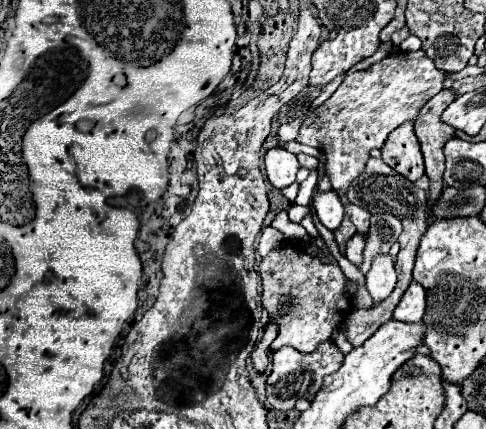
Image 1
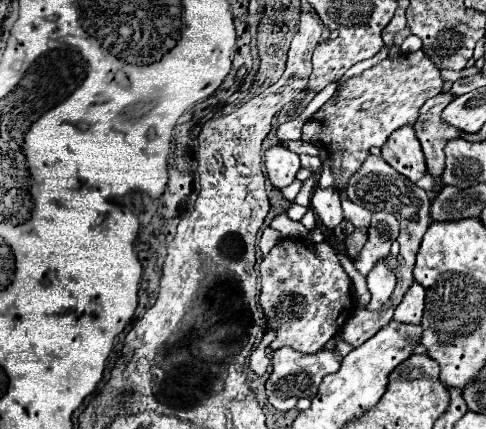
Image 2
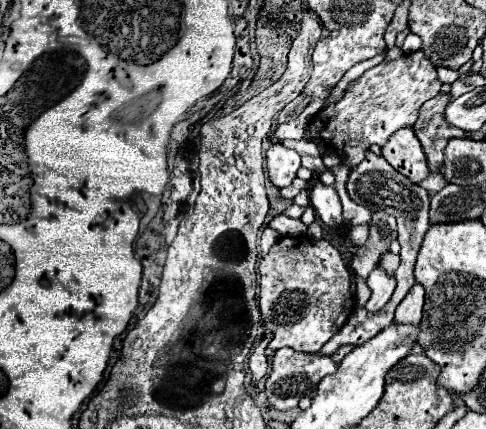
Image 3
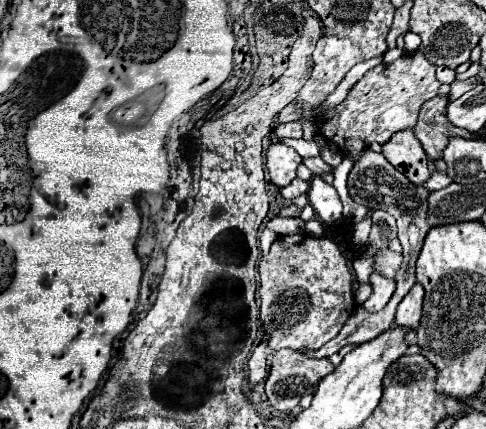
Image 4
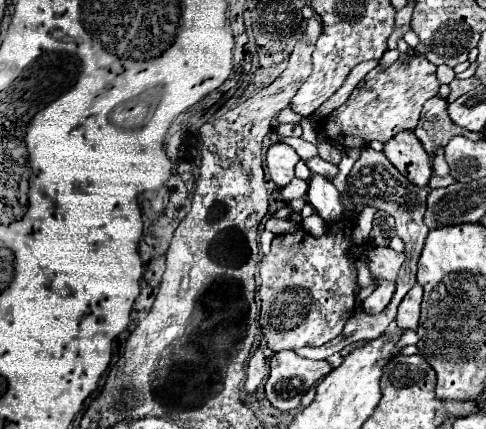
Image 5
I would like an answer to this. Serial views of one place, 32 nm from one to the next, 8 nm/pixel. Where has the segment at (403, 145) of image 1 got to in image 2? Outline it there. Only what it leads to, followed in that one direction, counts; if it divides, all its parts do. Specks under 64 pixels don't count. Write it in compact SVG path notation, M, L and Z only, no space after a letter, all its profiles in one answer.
M412 124L392 132L392 136L382 146L382 158L410 182L416 182L426 174L424 154Z

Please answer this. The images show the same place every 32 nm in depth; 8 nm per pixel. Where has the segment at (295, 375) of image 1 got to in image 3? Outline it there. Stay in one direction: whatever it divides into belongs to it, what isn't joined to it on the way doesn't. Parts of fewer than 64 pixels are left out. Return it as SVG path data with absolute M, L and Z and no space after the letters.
M280 348L274 352L272 358L272 374L266 380L266 396L268 402L276 408L276 410L290 410L294 406L298 406L298 400L302 396L314 396L316 384L320 384L320 380L332 372L336 372L338 364L334 362L332 356L324 356L324 354L304 354L304 352L296 352L292 348Z

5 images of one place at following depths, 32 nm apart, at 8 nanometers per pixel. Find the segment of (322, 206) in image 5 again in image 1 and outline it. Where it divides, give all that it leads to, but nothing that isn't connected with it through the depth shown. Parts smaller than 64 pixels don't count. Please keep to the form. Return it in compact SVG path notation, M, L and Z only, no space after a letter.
M330 190L330 192L316 192L312 206L320 218L320 222L330 230L336 232L340 228L340 222L344 218L344 206L340 202L340 198Z

